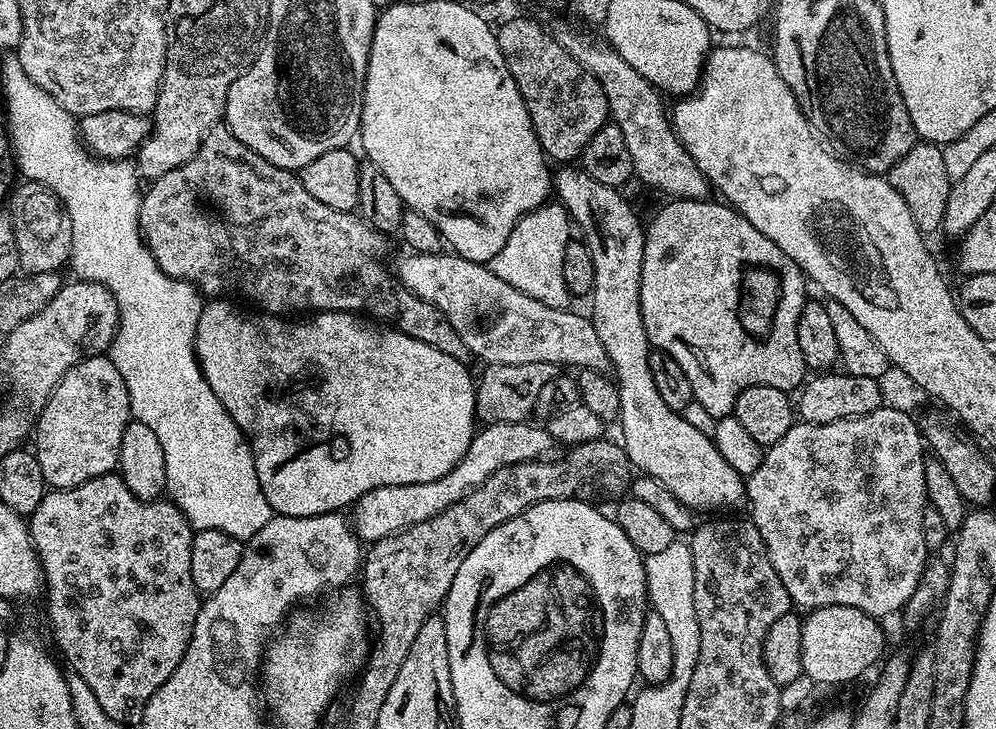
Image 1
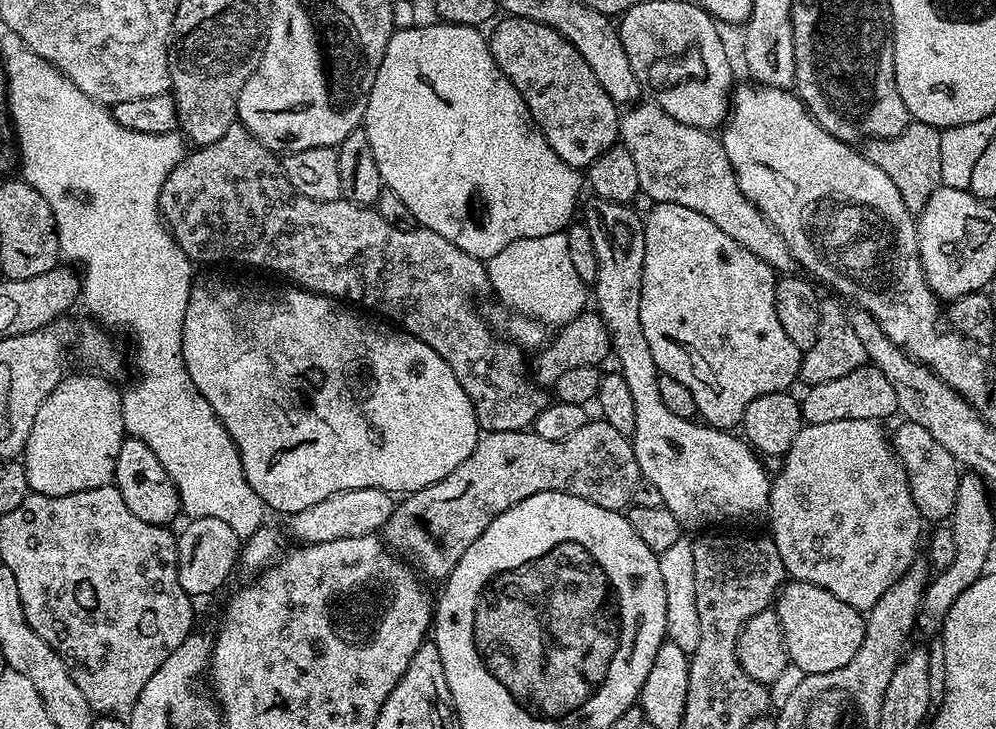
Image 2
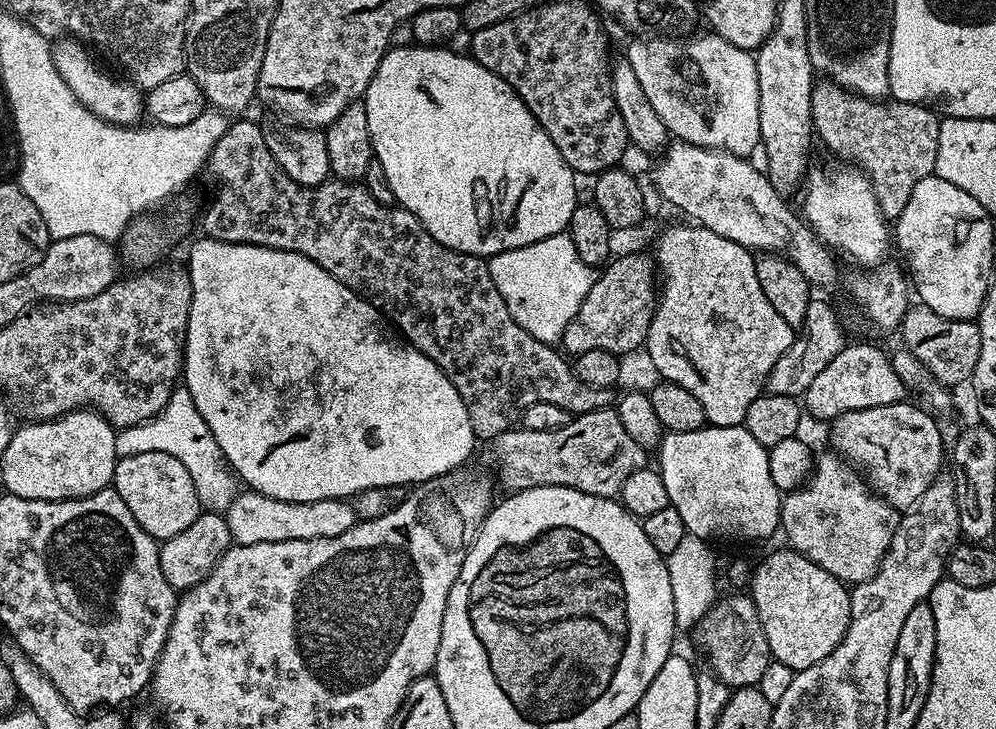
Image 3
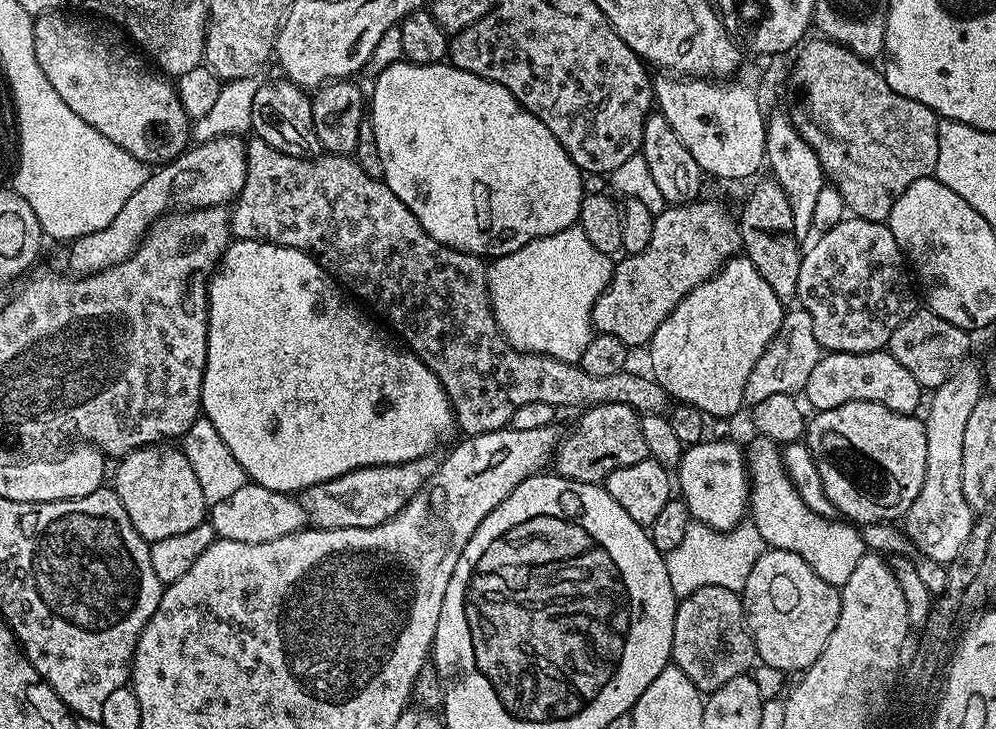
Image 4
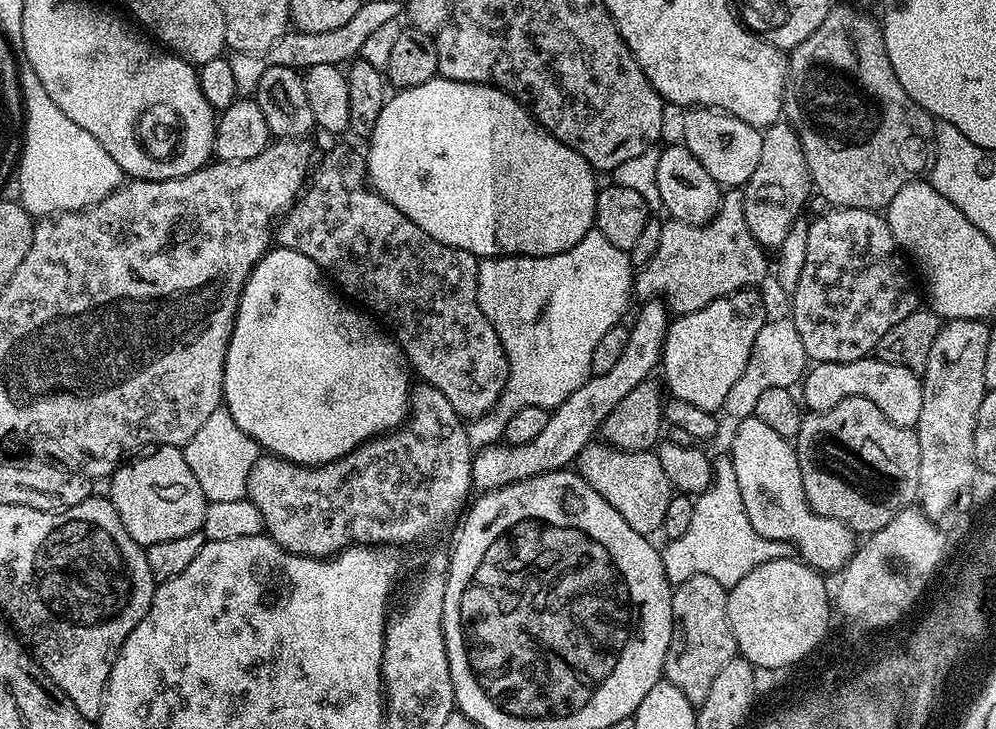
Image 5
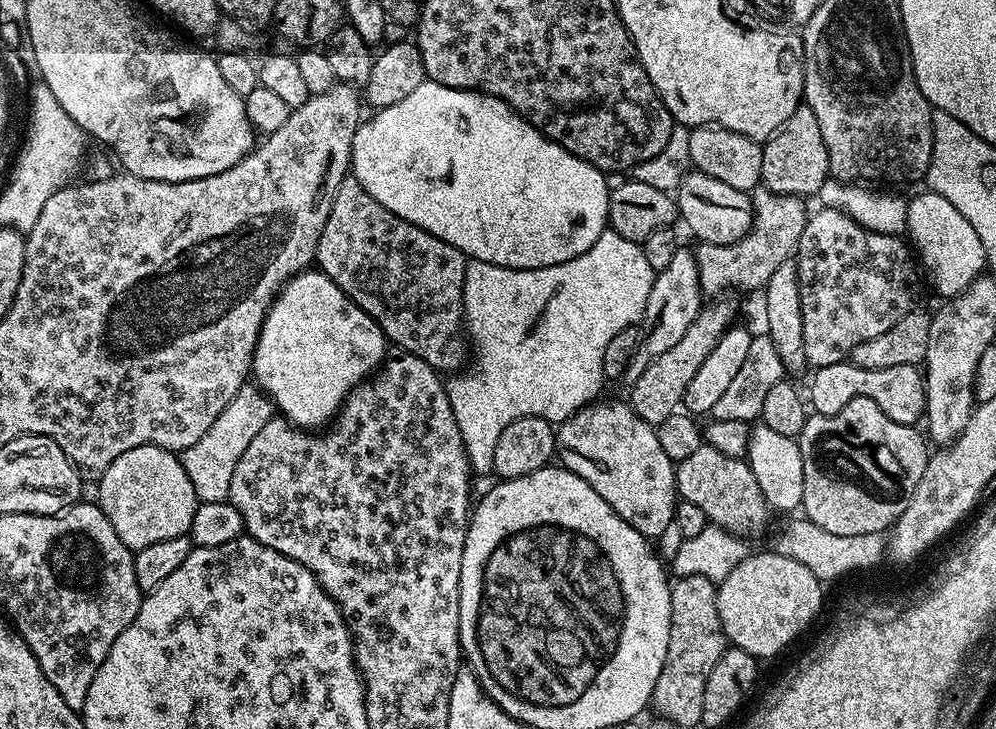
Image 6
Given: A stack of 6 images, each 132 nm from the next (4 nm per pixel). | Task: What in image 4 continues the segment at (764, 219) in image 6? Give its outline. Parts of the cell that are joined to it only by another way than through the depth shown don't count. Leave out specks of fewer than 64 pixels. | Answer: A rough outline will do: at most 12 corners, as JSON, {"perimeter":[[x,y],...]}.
{"perimeter":[[707,198],[655,215],[617,259],[593,327],[647,345],[690,290],[741,255]]}

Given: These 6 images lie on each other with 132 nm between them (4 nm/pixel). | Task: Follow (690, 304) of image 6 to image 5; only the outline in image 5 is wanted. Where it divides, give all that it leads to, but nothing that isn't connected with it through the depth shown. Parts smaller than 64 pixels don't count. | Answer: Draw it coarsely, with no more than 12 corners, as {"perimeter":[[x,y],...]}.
{"perimeter":[[639,305],[606,374],[551,409],[525,444],[472,457],[472,487],[567,469],[604,420],[657,371],[670,312]]}

